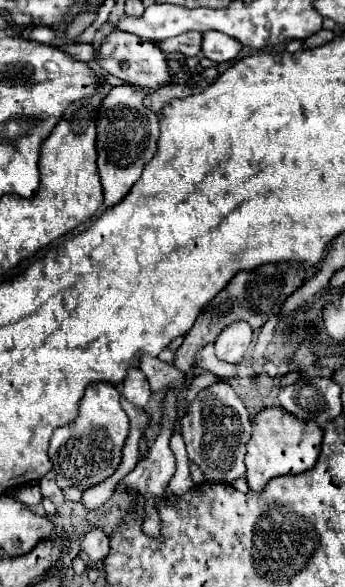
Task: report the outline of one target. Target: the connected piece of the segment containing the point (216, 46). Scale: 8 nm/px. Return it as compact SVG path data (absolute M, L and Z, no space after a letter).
M207 31L203 33L201 51L207 59L215 63L223 63L223 61L231 61L237 57L237 53L241 51L241 43L219 31Z

